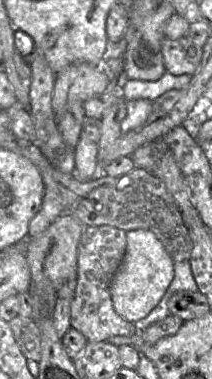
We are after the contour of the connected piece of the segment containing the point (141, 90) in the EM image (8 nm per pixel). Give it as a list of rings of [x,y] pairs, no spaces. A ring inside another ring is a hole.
[[[166,72],[157,81],[127,80],[123,87],[125,100],[150,100],[154,102],[170,90],[183,89],[189,85],[192,75],[175,76]]]

